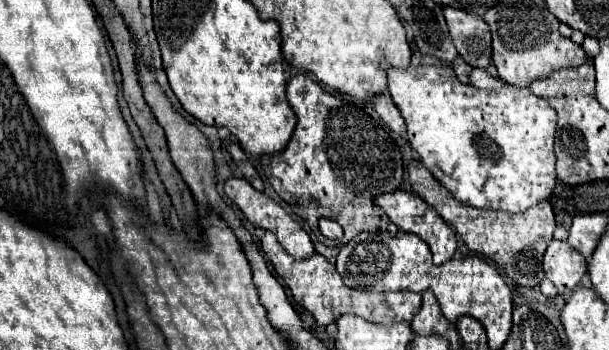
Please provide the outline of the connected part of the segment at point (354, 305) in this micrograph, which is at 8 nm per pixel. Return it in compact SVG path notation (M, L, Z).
M273 232L263 234L261 250L271 260L275 272L289 286L295 302L301 304L305 310L309 310L321 326L327 326L327 324L335 322L343 314L355 314L355 316L361 316L361 318L365 318L369 322L377 322L377 324L393 324L393 322L399 322L399 320L411 322L411 316L415 316L415 312L419 310L421 294L417 294L417 292L369 294L369 292L363 292L363 290L353 290L353 288L343 284L337 268L331 262L327 262L325 256L313 254L305 260L297 260L283 250L283 246L277 242Z

